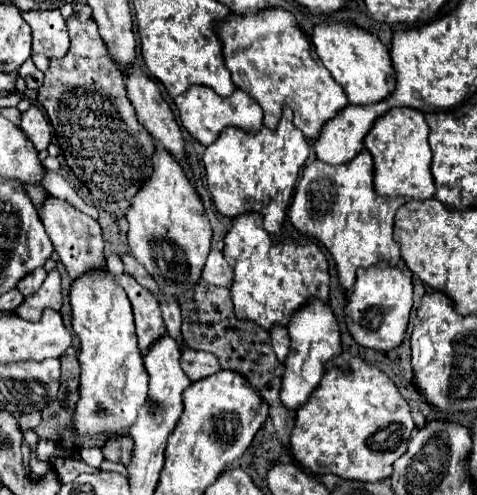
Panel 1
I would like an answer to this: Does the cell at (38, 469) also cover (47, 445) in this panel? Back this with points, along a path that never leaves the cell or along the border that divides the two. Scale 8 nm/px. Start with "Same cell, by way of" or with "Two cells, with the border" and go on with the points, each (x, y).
Two cells, with the border (33, 449), (35, 452), (35, 456), (37, 456), (37, 458), (40, 461), (50, 463)

